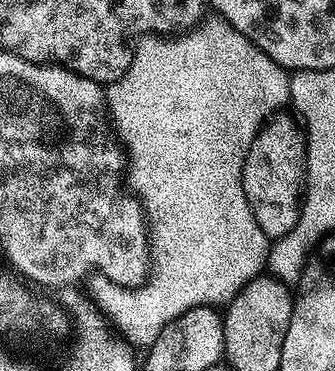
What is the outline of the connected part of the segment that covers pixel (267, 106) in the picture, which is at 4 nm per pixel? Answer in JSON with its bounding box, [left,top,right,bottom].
[89,23,291,347]

